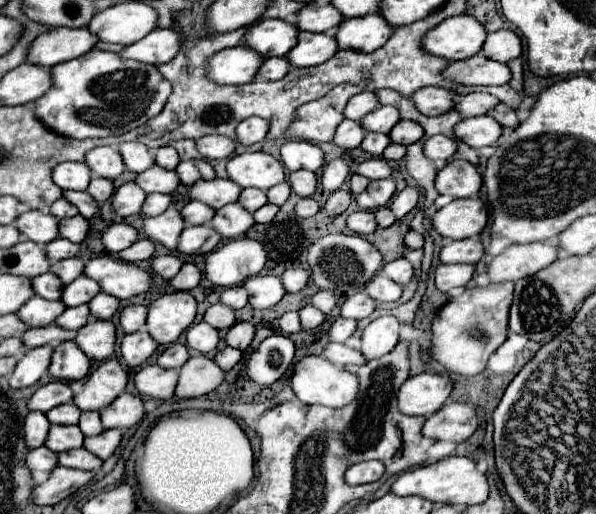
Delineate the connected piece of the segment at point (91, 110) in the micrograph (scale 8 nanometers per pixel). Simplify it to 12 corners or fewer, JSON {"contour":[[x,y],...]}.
{"contour":[[98,49],[50,67],[34,115],[74,139],[128,133],[172,93]]}

